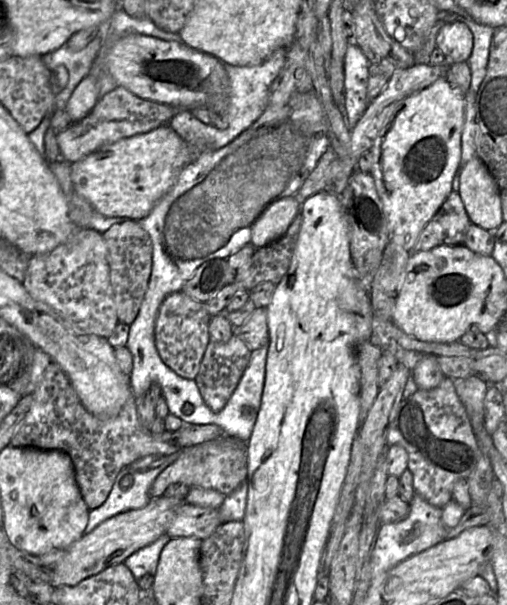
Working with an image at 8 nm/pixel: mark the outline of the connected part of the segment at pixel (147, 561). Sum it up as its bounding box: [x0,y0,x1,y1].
[123,534,172,579]

